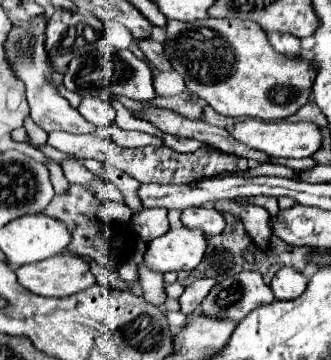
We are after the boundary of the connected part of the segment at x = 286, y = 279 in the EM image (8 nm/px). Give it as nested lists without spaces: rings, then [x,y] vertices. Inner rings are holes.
[[[281,268],[271,280],[271,290],[275,294],[275,300],[293,300],[301,296],[305,286],[307,278],[293,268]]]

